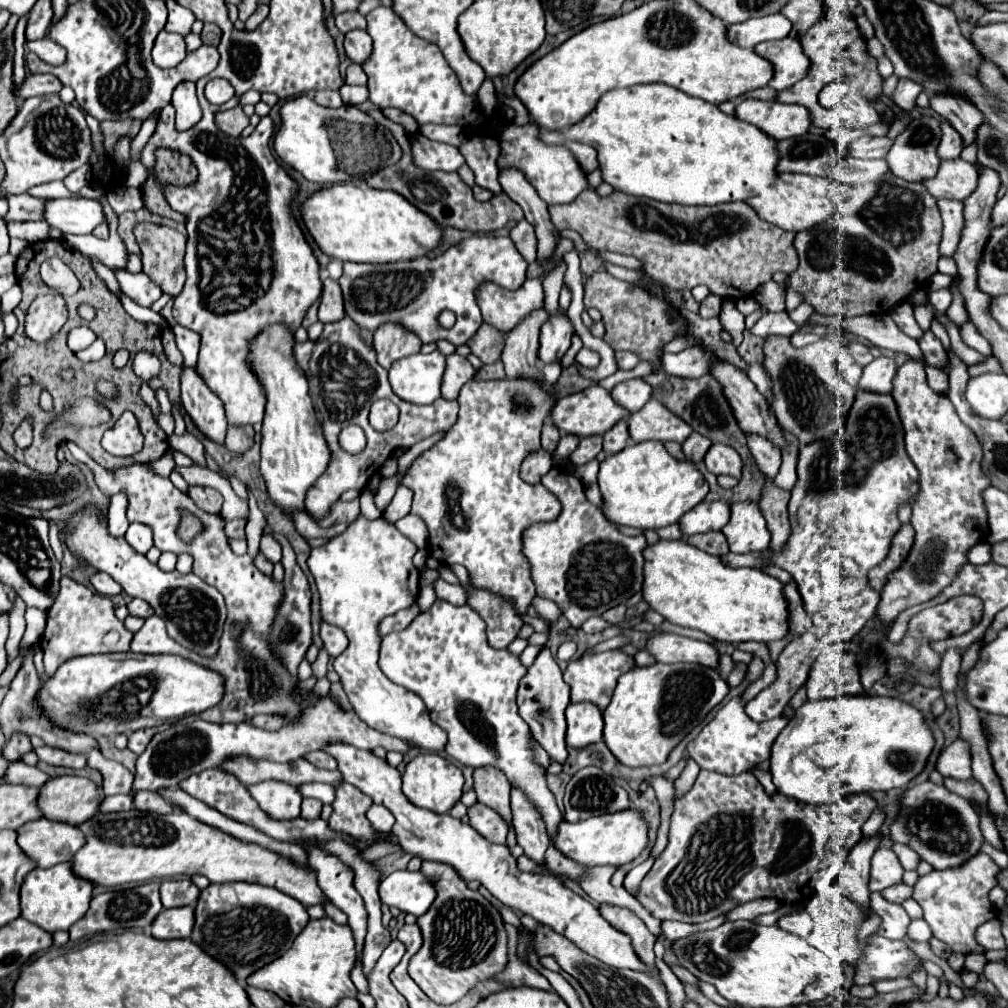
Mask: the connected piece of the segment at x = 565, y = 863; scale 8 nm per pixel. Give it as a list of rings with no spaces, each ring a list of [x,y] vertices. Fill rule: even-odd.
[[[552,844],[548,846],[546,862],[548,862],[548,870],[554,876],[564,876],[576,882],[598,904],[608,902],[608,904],[624,906],[636,912],[644,920],[644,924],[648,926],[648,930],[654,934],[656,940],[664,934],[660,928],[660,920],[650,916],[624,888],[616,888],[610,884],[610,878],[616,872],[616,866],[594,866],[594,868],[580,866],[578,862],[570,862],[570,858],[564,858],[562,854],[558,854],[558,850]]]

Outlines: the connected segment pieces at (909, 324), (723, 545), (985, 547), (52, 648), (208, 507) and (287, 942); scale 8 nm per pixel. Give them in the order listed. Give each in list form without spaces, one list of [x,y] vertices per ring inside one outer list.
[[[900,302],[898,306],[894,306],[894,310],[890,310],[890,318],[910,338],[918,340],[922,336],[922,330],[920,330],[920,326],[914,320],[914,312],[912,312],[912,304],[910,302]]]
[[[704,532],[704,534],[694,534],[694,536],[688,536],[686,538],[692,546],[708,552],[708,554],[714,554],[714,556],[726,556],[730,550],[728,550],[728,542],[726,542],[726,536],[722,532]]]
[[[986,542],[976,544],[968,552],[968,562],[970,564],[986,564],[986,562],[992,562],[992,558],[990,558],[990,544],[986,544]]]
[[[72,578],[60,580],[60,594],[52,608],[48,610],[48,626],[42,636],[44,650],[44,670],[48,676],[56,672],[56,668],[72,658],[86,654],[106,654],[106,652],[128,652],[132,642],[132,632],[114,616],[114,604],[110,598],[100,596],[86,586],[74,582]]]
[[[190,486],[188,496],[196,502],[198,508],[202,508],[206,512],[220,512],[220,508],[222,508],[222,494],[214,488]]]
[[[248,882],[210,884],[200,892],[196,924],[190,938],[206,954],[222,962],[236,980],[244,982],[254,970],[260,970],[290,950],[294,938],[304,930],[308,920],[306,908],[276,888]]]

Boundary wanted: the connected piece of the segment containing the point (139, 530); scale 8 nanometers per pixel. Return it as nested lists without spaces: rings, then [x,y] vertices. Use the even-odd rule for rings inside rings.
[[[130,524],[126,532],[126,542],[140,554],[146,554],[152,548],[152,530],[142,524]]]

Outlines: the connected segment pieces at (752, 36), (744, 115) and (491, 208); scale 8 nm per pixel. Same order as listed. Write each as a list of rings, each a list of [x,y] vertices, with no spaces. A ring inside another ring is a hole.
[[[780,13],[770,14],[770,18],[750,18],[750,22],[740,22],[726,26],[726,38],[740,48],[754,48],[760,42],[786,38],[792,24]]]
[[[750,98],[736,106],[734,116],[760,128],[774,140],[802,136],[810,128],[810,116],[806,116],[806,110],[802,112],[798,106],[788,108],[788,104],[780,102],[764,102]]]
[[[370,108],[366,114],[370,114],[378,124],[386,126],[394,134],[394,138],[400,138],[400,146],[402,146],[402,158],[394,166],[380,170],[366,180],[366,184],[370,188],[392,190],[392,192],[402,194],[410,204],[414,204],[418,210],[422,210],[434,222],[438,222],[440,228],[458,228],[458,230],[468,230],[468,232],[494,232],[494,230],[504,228],[510,220],[518,222],[524,218],[522,208],[516,202],[512,202],[504,192],[498,196],[492,196],[490,202],[476,202],[472,196],[472,190],[460,180],[460,176],[456,172],[424,172],[424,170],[416,168],[412,164],[410,138],[404,132],[404,128],[400,124],[384,118],[378,108]],[[442,192],[446,192],[446,196],[442,196]]]

